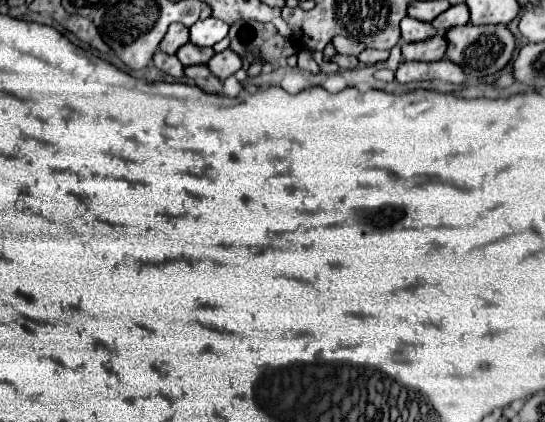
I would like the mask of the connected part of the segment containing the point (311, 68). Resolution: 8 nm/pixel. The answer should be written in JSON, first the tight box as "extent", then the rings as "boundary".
{"extent":[299,52,321,74],"boundary":[[[299,52],[299,68],[301,70],[307,70],[307,72],[311,72],[311,74],[319,74],[321,72],[321,68],[319,68],[319,64],[311,58],[311,54],[307,54],[307,52]]]}

